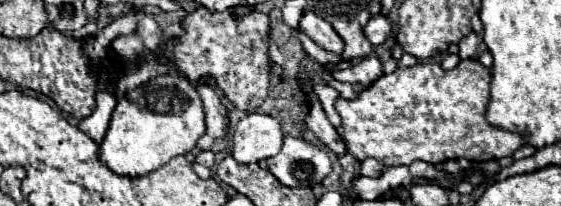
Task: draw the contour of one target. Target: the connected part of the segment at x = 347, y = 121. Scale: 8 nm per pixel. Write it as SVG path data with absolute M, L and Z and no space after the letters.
M474 58L460 60L460 64L452 70L442 70L440 64L418 62L412 68L398 68L392 74L382 74L376 82L356 94L356 98L336 100L336 110L342 116L342 138L348 146L348 152L360 162L366 158L376 158L386 166L412 164L416 160L438 164L450 158L482 162L490 158L512 156L520 146L526 144L526 140L520 134L494 128L486 122L484 112L490 100L490 80L490 70Z

